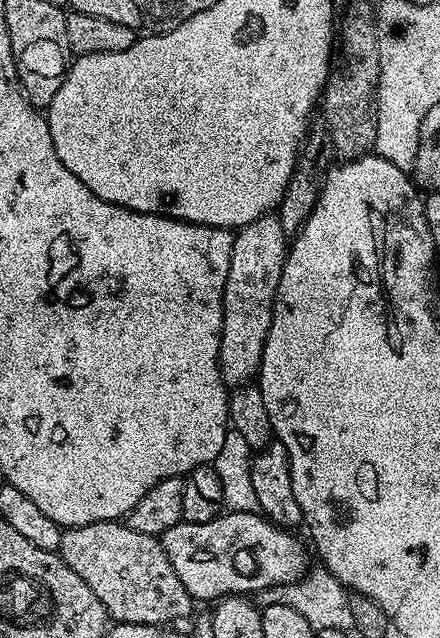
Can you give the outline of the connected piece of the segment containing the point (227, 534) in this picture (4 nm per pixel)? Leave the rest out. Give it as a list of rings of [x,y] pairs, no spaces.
[[[227,510],[209,522],[180,522],[177,526],[165,530],[161,543],[169,562],[173,562],[173,570],[177,570],[177,578],[181,578],[185,590],[189,590],[189,594],[196,601],[215,602],[224,596],[258,594],[266,588],[275,587],[276,584],[291,584],[295,580],[300,580],[307,573],[309,561],[302,542],[294,540],[291,536],[294,535],[288,529],[272,524],[259,512]]]

